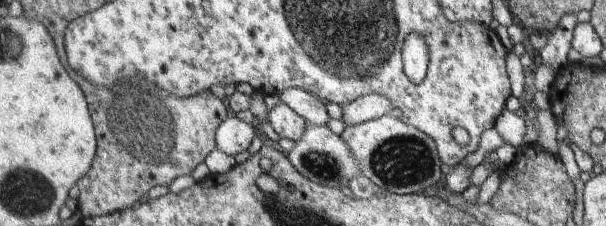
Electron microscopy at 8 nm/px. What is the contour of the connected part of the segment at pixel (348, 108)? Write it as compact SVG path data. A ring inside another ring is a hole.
M368 94L342 106L343 121L353 126L395 113L392 101L382 94Z

